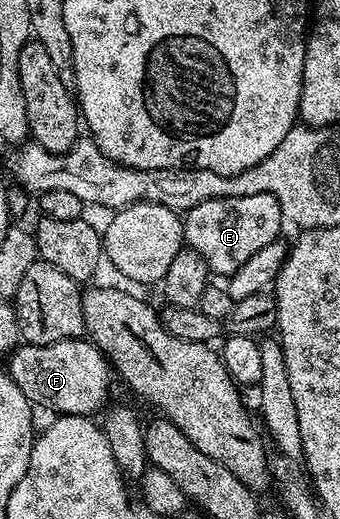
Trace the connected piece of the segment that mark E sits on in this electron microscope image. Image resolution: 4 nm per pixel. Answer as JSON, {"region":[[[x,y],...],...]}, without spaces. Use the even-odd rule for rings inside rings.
{"region":[[[253,193],[253,197],[231,197],[203,201],[201,205],[193,205],[183,216],[183,241],[190,250],[198,253],[205,261],[208,272],[212,276],[223,275],[230,277],[253,257],[265,245],[276,242],[280,238],[279,230],[285,227],[285,220],[281,213],[281,205],[277,205],[277,197],[269,193]]]}

